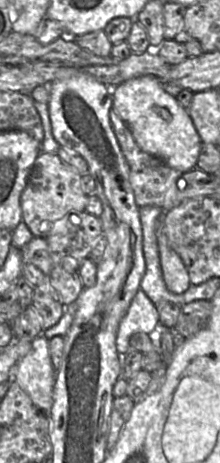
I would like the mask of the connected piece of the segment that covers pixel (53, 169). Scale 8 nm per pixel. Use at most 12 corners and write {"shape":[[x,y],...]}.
{"shape":[[40,152],[21,193],[34,237],[85,210],[81,174]]}

